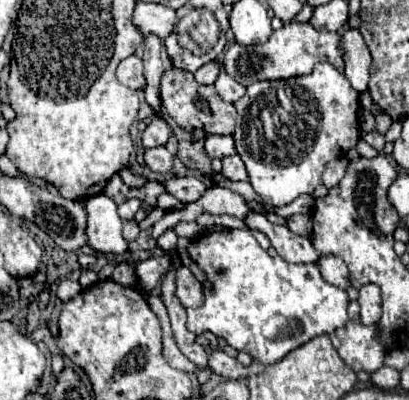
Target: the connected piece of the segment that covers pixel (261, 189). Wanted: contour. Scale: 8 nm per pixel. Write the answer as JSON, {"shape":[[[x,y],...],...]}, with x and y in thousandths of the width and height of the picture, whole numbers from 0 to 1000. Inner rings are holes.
{"shape":[[[773,160],[753,190],[724,190],[704,200],[621,205],[601,220],[601,235],[572,255],[577,265],[577,380],[601,410],[611,460],[621,480],[655,515],[694,515],[719,505],[738,485],[763,485],[787,460],[787,430],[812,395],[846,390],[880,345],[875,310],[875,230],[856,215],[851,195],[831,185],[812,160]],[[689,220],[709,260],[724,260],[719,300],[748,310],[748,330],[714,330],[714,350],[655,350],[645,335],[645,305],[636,295],[631,235],[660,235]]]}

